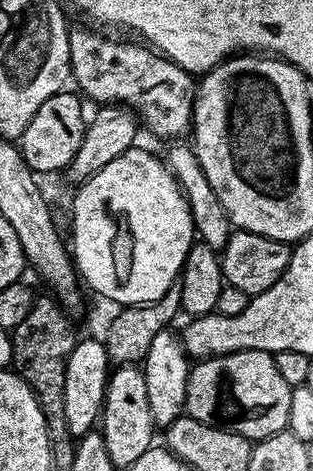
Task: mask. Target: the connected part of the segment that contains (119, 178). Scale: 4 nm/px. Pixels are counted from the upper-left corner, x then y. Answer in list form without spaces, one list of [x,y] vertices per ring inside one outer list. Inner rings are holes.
[[[135,147],[124,151],[124,155],[120,155],[120,159],[112,159],[112,163],[108,163],[108,167],[96,171],[96,175],[92,175],[88,180],[81,182],[77,189],[78,194],[74,197],[74,245],[72,241],[72,256],[81,280],[85,284],[87,281],[91,285],[90,289],[93,292],[107,296],[109,299],[114,299],[123,307],[128,305],[146,305],[149,301],[160,299],[160,295],[164,295],[164,291],[168,291],[168,287],[172,287],[172,283],[179,280],[182,264],[186,262],[188,251],[196,241],[194,220],[186,202],[186,196],[182,194],[182,188],[178,186],[178,180],[170,173],[165,160],[161,156],[153,157],[146,149]]]

